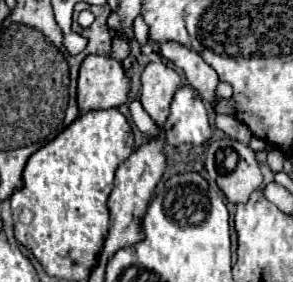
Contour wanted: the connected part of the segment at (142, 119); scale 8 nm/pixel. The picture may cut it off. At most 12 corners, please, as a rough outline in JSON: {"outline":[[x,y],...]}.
{"outline":[[138,98],[130,104],[134,124],[144,136],[156,136],[154,120]]}

